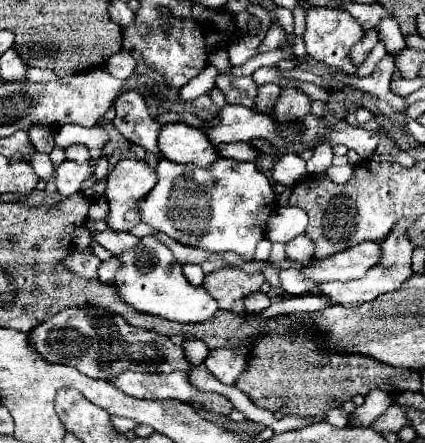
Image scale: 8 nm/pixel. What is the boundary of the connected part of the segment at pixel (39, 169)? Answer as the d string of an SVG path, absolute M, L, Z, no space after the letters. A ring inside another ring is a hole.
M38 153L34 159L32 159L32 163L30 163L32 167L34 167L34 171L40 175L40 179L44 179L44 181L48 181L50 177L54 177L54 165L52 165L52 161L50 161L50 157L46 155L46 153Z

